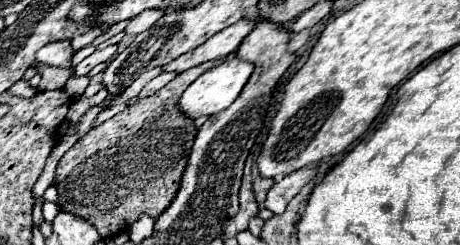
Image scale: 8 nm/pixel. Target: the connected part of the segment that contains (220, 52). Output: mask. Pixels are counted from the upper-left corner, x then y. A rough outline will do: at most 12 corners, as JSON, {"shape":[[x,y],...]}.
{"shape":[[244,16],[210,36],[200,48],[178,56],[164,70],[184,72],[200,62],[222,58],[256,26]]}

